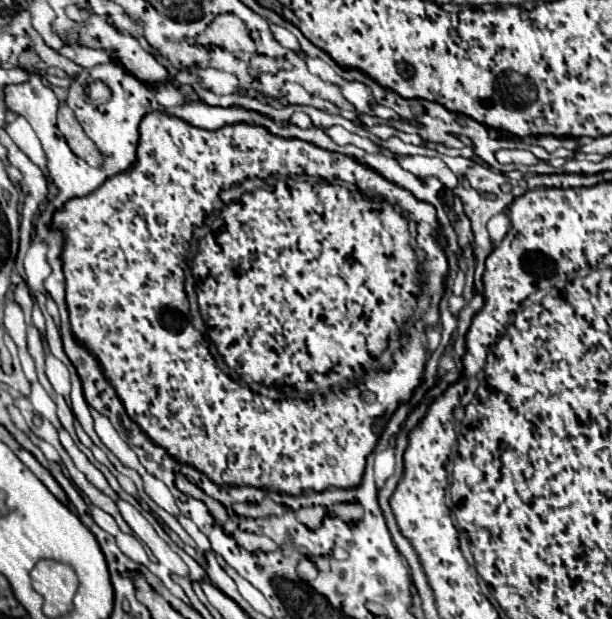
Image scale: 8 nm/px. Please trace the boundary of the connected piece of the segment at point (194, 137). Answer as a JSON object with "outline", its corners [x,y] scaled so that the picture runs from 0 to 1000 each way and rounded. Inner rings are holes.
{"outline":[[[253,179],[253,183],[243,183],[243,186],[237,186],[237,192],[234,192],[234,195],[230,195],[230,205],[227,205],[227,212],[230,212],[230,225],[227,225],[227,241],[224,241],[224,263],[221,263],[221,267],[217,267],[217,273],[214,273],[214,276],[211,276],[211,279],[194,279],[194,283],[188,283],[188,286],[178,286],[178,289],[175,289],[175,292],[172,292],[172,296],[168,296],[168,299],[165,299],[165,302],[162,302],[162,305],[155,305],[155,309],[152,309],[152,312],[145,312],[145,315],[142,315],[142,318],[126,318],[126,321],[116,321],[116,325],[109,325],[109,328],[106,328],[106,331],[103,331],[103,338],[96,338],[96,341],[93,341],[93,344],[90,344],[90,347],[87,347],[87,367],[93,367],[93,370],[100,370],[100,373],[103,373],[103,376],[106,376],[106,402],[103,402],[103,412],[100,412],[100,418],[103,418],[103,438],[106,438],[106,457],[109,457],[109,496],[113,496],[113,515],[116,515],[116,528],[119,528],[119,538],[123,538],[123,541],[126,541],[126,548],[132,548],[132,554],[139,554],[139,561],[145,561],[145,567],[152,567],[152,574],[158,574],[158,580],[165,580],[165,590],[168,590],[168,593],[172,593],[172,606],[178,606],[178,619],[185,619],[185,625],[191,625],[191,638],[198,638],[198,648],[201,648],[201,651],[204,651],[204,661],[208,661],[208,664],[211,664],[211,674],[214,674],[214,677],[217,677],[217,680],[221,680],[221,683],[224,683],[224,687],[227,687],[227,690],[230,690],[230,693],[234,693],[234,696],[237,696],[237,700],[240,700],[240,703],[243,703],[243,706],[247,706],[247,709],[250,709],[250,716],[257,716],[257,719],[263,719],[263,722],[270,722],[270,725],[273,725],[273,729],[276,729],[276,732],[279,732],[279,735],[283,735],[283,738],[286,738],[286,742],[289,742],[289,745],[296,745],[296,748],[309,748],[309,751],[315,751],[315,754],[319,754],[319,758],[325,758],[325,761],[328,761],[328,764],[335,764],[335,767],[338,767],[338,771],[342,771],[342,774],[345,774],[345,777],[351,777],[351,780],[358,780],[358,784],[413,784],[413,787],[443,787],[443,790],[449,790],[449,793],[456,793],[456,796],[469,796],[469,800],[492,800],[492,796],[495,796],[495,793],[502,793],[502,790],[508,790],[508,793],[528,793],[528,790],[534,790],[534,787],[580,787],[580,784],[583,784],[583,780],[587,780],[587,777],[590,777],[590,761],[593,761],[593,758],[596,758],[596,738],[600,738],[600,735],[603,735],[603,732],[606,732],[606,729],[609,729],[609,725],[613,725],[613,719],[616,719],[616,709],[619,709],[619,703],[623,703],[623,696],[626,696],[626,690],[629,690],[629,683],[632,683],[632,680],[636,680],[636,674],[639,674],[639,670],[642,670],[642,664],[645,664],[645,661],[649,661],[649,658],[652,658],[652,651],[662,651],[662,648],[668,648],[668,645],[672,645],[672,635],[675,635],[675,625],[678,625],[678,622],[681,622],[681,619],[685,619],[685,616],[688,616],[688,609],[691,609],[691,596],[694,596],[694,574],[698,574],[698,556],[696,556],[696,554],[694,554],[694,525],[698,525],[698,519],[699,519],[699,525],[703,525],[703,523],[706,523],[706,525],[714,525],[714,528],[717,528],[717,532],[719,532],[719,527],[717,527],[717,499],[716,499],[716,493],[717,493],[717,488],[719,488],[719,485],[721,485],[721,477],[724,477],[724,451],[727,451],[727,441],[730,441],[730,418],[727,418],[727,412],[725,412],[725,405],[724,405],[724,399],[725,399],[725,393],[724,393],[724,388],[722,388],[722,386],[721,386],[721,381],[719,381],[719,380],[717,380],[717,378],[719,378],[719,376],[717,376],[717,363],[716,363],[716,360],[714,360],[714,354],[711,354],[711,341],[708,341],[708,334],[701,334],[701,331],[698,331],[698,328],[688,328],[688,325],[681,325],[681,321],[675,321],[675,315],[668,315],[668,309],[662,309],[662,305],[655,305],[655,302],[649,302],[649,299],[645,299],[645,296],[636,296],[636,292],[632,292],[632,289],[623,289],[623,283],[609,283],[609,276],[603,276],[603,270],[590,270],[590,263],[577,263],[577,257],[570,257],[570,254],[567,254],[567,250],[557,250],[557,247],[544,247],[544,244],[525,244],[525,237],[511,237],[511,234],[508,234],[508,231],[498,231],[498,228],[489,228],[489,225],[449,225],[449,221],[446,221],[446,218],[440,218],[440,212],[433,212],[433,208],[430,208],[430,205],[413,205],[413,202],[404,202],[404,199],[391,199],[391,202],[371,202],[371,205],[364,205],[364,208],[355,208],[355,212],[338,212],[338,208],[325,208],[325,205],[315,205],[315,202],[309,202],[309,199],[302,199],[302,195],[296,195],[296,192],[289,192],[289,189],[279,189],[279,186],[270,186],[270,183],[257,183],[257,179]],[[417,286],[423,286],[423,289],[440,289],[440,286],[453,286],[453,299],[449,299],[449,305],[440,305],[440,309],[436,309],[436,305],[420,305],[420,309],[417,309],[417,312],[400,312],[400,315],[397,315],[397,318],[394,318],[394,321],[391,321],[391,325],[387,325],[387,328],[381,328],[381,331],[368,331],[368,334],[364,334],[364,325],[361,325],[361,318],[358,318],[358,312],[361,312],[361,309],[368,309],[368,305],[381,305],[381,302],[387,302],[387,299],[391,299],[391,296],[397,296],[397,292],[407,292],[407,289],[417,289]],[[583,309],[588,309],[588,310],[590,310],[590,312],[592,312],[592,313],[595,313],[595,315],[601,315],[601,317],[605,317],[605,318],[623,318],[623,331],[616,331],[616,328],[600,328],[600,325],[596,325],[596,321],[593,321],[593,318],[590,318],[590,312],[583,312]],[[355,338],[364,338],[364,341],[361,341],[361,354],[355,354],[355,357],[351,357],[351,360],[348,360],[348,370],[345,370],[345,365],[343,365],[343,363],[345,363],[345,360],[340,360],[340,362],[335,362],[335,363],[333,363],[333,365],[330,365],[330,367],[328,367],[328,363],[332,363],[332,360],[335,360],[335,354],[338,354],[338,351],[342,351],[342,347],[345,347],[345,344],[348,344],[348,341],[355,341]],[[665,354],[672,354],[672,355],[678,355],[678,357],[680,357],[680,359],[681,359],[681,372],[680,372],[680,359],[678,359],[678,357],[670,357],[670,360],[668,360],[668,375],[670,375],[670,380],[672,380],[672,388],[670,388],[670,396],[672,396],[672,399],[673,399],[673,401],[680,401],[680,391],[681,391],[681,399],[683,399],[683,401],[685,401],[685,402],[690,402],[690,404],[691,404],[691,405],[693,405],[693,407],[694,407],[694,409],[696,409],[696,410],[694,410],[694,414],[693,414],[693,415],[691,415],[691,418],[693,418],[693,420],[691,420],[691,430],[688,430],[688,439],[686,439],[686,451],[688,451],[688,452],[686,452],[686,456],[688,456],[688,459],[690,459],[690,460],[691,460],[691,459],[693,459],[693,464],[694,464],[694,468],[696,468],[696,475],[698,475],[698,480],[701,480],[701,483],[704,483],[704,493],[703,493],[703,496],[701,496],[701,498],[699,498],[699,499],[698,499],[698,501],[694,501],[694,504],[693,504],[693,507],[691,507],[691,511],[690,511],[690,512],[686,512],[686,514],[683,514],[683,515],[681,515],[681,517],[678,517],[678,519],[675,519],[675,509],[678,509],[678,499],[681,499],[681,496],[678,496],[678,486],[675,486],[675,470],[685,470],[685,464],[688,464],[688,460],[685,460],[685,457],[681,457],[681,454],[685,454],[685,438],[681,438],[681,415],[678,415],[678,405],[675,405],[675,402],[672,402],[672,399],[668,399],[668,380],[665,380]],[[343,370],[345,370],[345,376],[342,376],[342,380],[338,380],[338,383],[335,383],[335,386],[332,386],[332,389],[325,389],[325,409],[322,409],[322,412],[319,412],[319,418],[315,418],[315,439],[314,439],[314,436],[310,436],[310,435],[309,435],[309,438],[307,438],[307,441],[306,441],[306,444],[304,444],[304,456],[302,456],[302,428],[306,428],[306,412],[302,412],[302,410],[304,410],[304,402],[306,402],[306,401],[307,401],[307,399],[310,399],[310,397],[312,397],[312,394],[314,394],[314,391],[315,391],[315,388],[317,388],[317,386],[319,386],[319,388],[325,388],[325,386],[328,386],[328,384],[332,384],[332,383],[333,383],[333,381],[335,381],[335,380],[337,380],[337,378],[338,378],[338,376],[340,376],[340,375],[342,375],[342,372],[343,372]],[[338,525],[342,525],[342,544],[345,544],[345,548],[348,548],[348,554],[351,554],[351,561],[355,561],[355,564],[358,564],[358,567],[361,567],[361,574],[364,574],[364,580],[368,580],[368,586],[371,586],[371,590],[374,590],[374,593],[381,593],[381,596],[387,596],[387,603],[391,603],[391,606],[394,606],[394,609],[397,609],[397,612],[400,612],[400,616],[397,616],[397,612],[391,612],[391,616],[387,616],[387,614],[389,614],[389,604],[387,604],[387,603],[386,603],[386,599],[384,599],[384,598],[381,598],[381,596],[377,596],[377,595],[374,595],[374,593],[373,593],[373,591],[371,591],[371,590],[369,590],[369,588],[368,588],[368,586],[366,586],[366,585],[364,585],[364,582],[363,582],[363,577],[361,577],[361,575],[359,575],[359,574],[353,574],[353,577],[348,577],[348,574],[345,574],[345,567],[342,567],[342,551],[335,551],[335,548],[332,548],[332,541],[328,541],[328,538],[332,538],[332,536],[335,536],[335,535],[338,535],[338,530],[340,530],[340,527],[338,527]],[[662,532],[665,532],[665,541],[662,541],[662,544],[665,544],[665,554],[652,554],[652,557],[649,557],[649,561],[645,561],[645,564],[642,564],[642,590],[636,590],[636,596],[632,596],[632,599],[619,599],[619,603],[616,603],[616,606],[603,606],[603,609],[596,609],[596,612],[583,612],[583,619],[580,619],[580,625],[567,625],[567,628],[560,628],[560,632],[551,632],[551,635],[541,635],[541,622],[547,622],[547,619],[554,619],[554,616],[557,616],[557,609],[577,609],[577,606],[580,606],[580,603],[577,603],[577,593],[593,593],[593,590],[596,590],[596,586],[600,586],[600,583],[603,583],[603,580],[606,580],[606,577],[616,577],[616,574],[619,574],[619,570],[623,570],[623,567],[626,567],[626,564],[632,564],[632,561],[636,561],[636,554],[639,554],[639,551],[629,551],[629,548],[636,548],[636,544],[645,544],[645,541],[652,541],[652,544],[655,544],[655,538],[658,538],[658,535],[662,535]],[[495,593],[508,593],[508,596],[511,596],[511,603],[515,603],[515,606],[502,606],[502,609],[498,609],[498,599],[495,599]],[[453,619],[462,619],[462,622],[466,622],[466,625],[472,625],[472,628],[479,628],[479,625],[482,625],[482,628],[489,628],[489,632],[498,632],[498,635],[531,635],[531,632],[534,632],[534,635],[531,635],[531,638],[505,638],[505,645],[492,645],[492,641],[485,641],[485,638],[482,638],[482,641],[459,641],[459,633],[458,633],[458,632],[456,632],[456,630],[454,630],[454,628],[453,628],[453,627],[451,627],[451,625],[449,625],[449,622],[453,622]],[[596,628],[603,628],[603,632],[609,632],[609,635],[613,635],[613,648],[609,648],[609,651],[596,651],[596,648],[593,648],[593,645],[590,645],[590,632],[596,632]]]}

